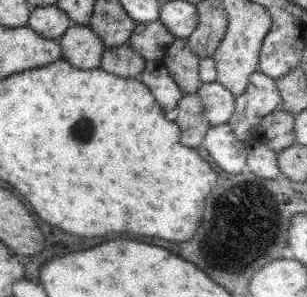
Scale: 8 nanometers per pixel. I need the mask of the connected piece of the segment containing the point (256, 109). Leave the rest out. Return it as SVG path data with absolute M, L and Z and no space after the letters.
M259 71L249 76L245 91L234 96L234 110L226 124L242 142L254 135L264 115L280 108L280 93L274 80Z

